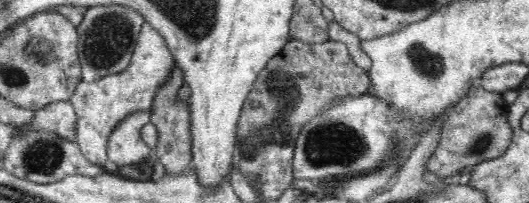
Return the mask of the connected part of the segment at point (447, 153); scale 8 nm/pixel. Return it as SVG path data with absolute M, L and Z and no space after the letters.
M474 84L446 117L440 133L436 151L426 161L425 168L440 178L460 173L478 163L500 157L508 149L513 131L508 123L507 108L501 93L486 91L480 84Z

